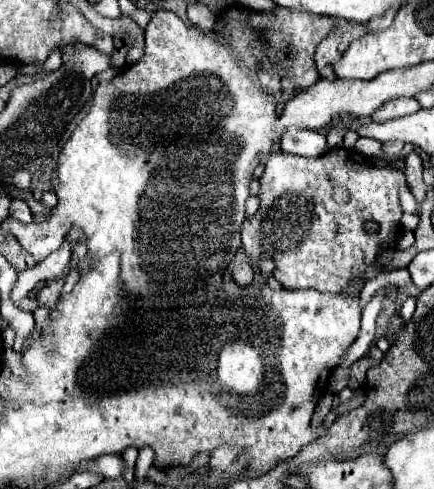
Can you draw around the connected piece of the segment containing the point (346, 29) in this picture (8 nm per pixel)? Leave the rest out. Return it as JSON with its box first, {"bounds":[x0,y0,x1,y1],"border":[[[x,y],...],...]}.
{"bounds":[316,19,369,80],"border":[[[344,19],[338,23],[338,28],[332,30],[316,48],[316,68],[322,78],[334,80],[332,62],[342,56],[342,52],[350,46],[350,42],[369,33],[361,24]]]}

